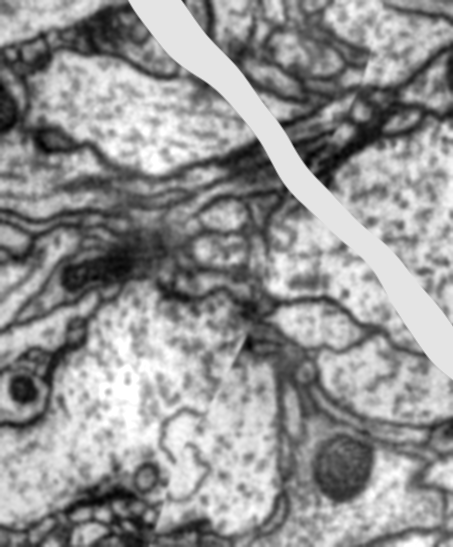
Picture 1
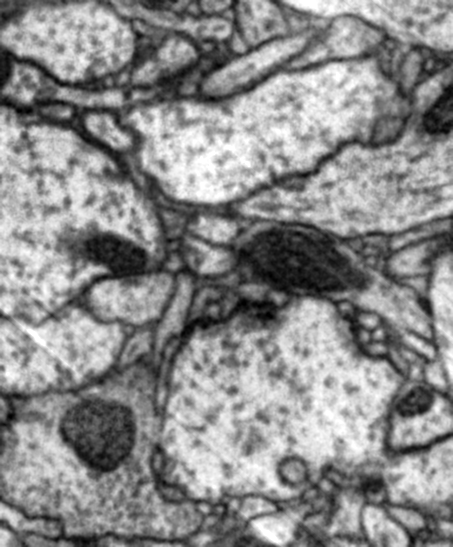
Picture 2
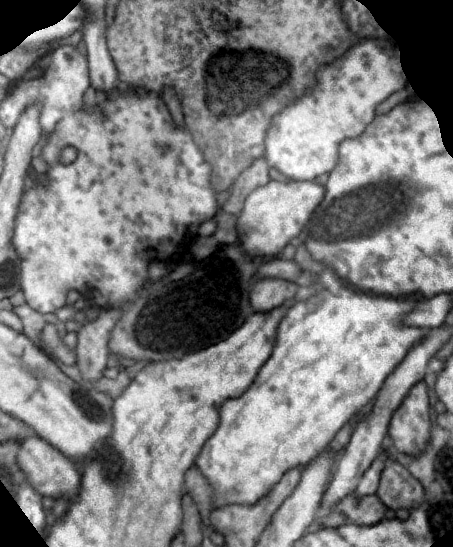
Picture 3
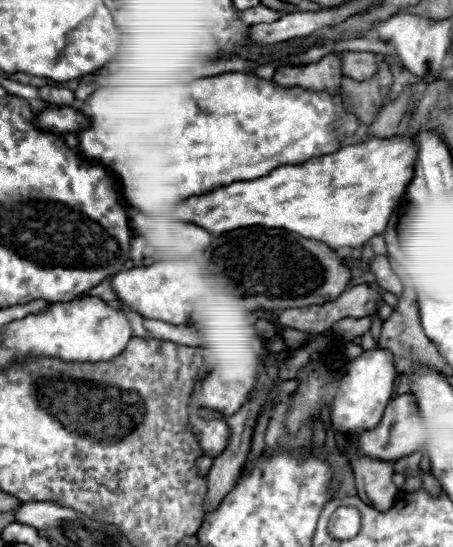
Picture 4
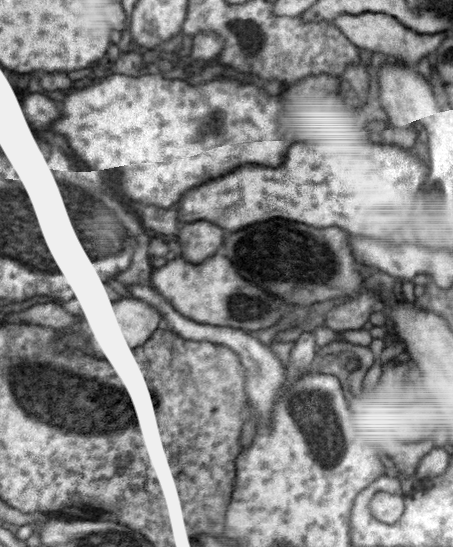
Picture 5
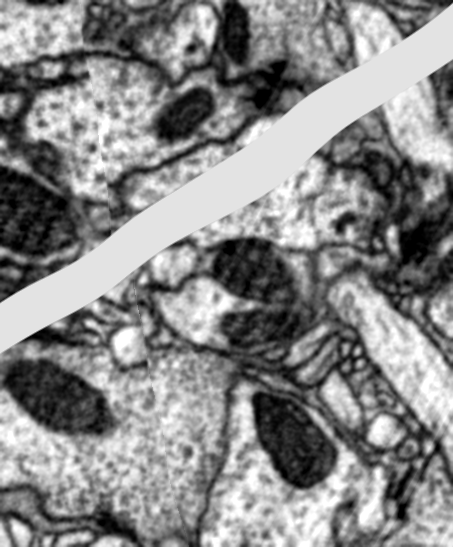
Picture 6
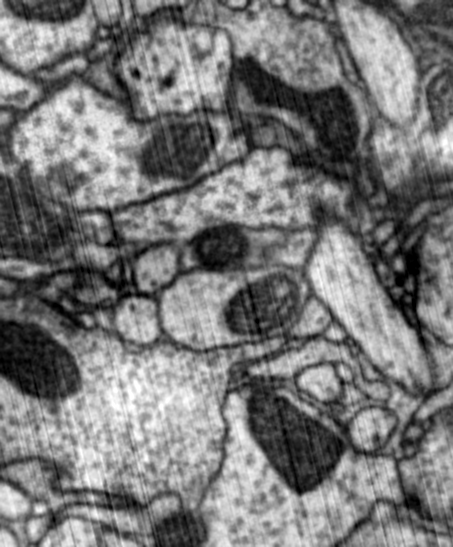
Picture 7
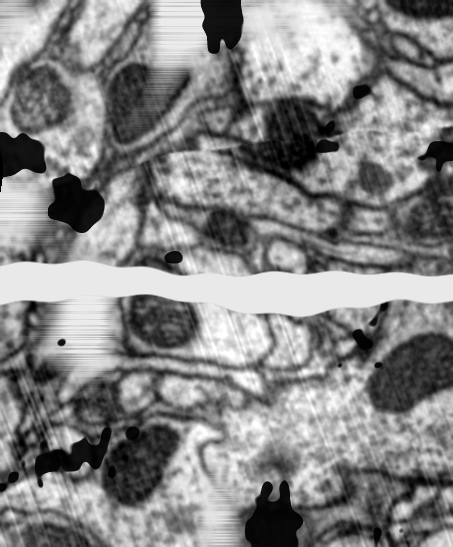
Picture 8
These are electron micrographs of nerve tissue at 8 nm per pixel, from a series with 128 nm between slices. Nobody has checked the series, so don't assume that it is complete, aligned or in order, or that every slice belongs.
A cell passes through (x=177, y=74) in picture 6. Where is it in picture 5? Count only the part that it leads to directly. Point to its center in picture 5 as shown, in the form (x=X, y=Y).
(x=206, y=46)

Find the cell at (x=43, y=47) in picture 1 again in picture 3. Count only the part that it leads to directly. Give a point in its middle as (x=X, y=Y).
(x=192, y=534)

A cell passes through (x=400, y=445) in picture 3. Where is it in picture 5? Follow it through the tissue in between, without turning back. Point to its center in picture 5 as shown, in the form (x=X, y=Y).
(x=160, y=16)

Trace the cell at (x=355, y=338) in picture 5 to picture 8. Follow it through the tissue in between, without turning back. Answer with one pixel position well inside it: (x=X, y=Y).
(x=135, y=391)

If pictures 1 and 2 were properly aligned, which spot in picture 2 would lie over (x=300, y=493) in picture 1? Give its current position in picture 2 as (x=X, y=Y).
(x=136, y=470)

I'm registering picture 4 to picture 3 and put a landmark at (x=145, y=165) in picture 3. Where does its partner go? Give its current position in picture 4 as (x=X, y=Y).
(x=229, y=409)

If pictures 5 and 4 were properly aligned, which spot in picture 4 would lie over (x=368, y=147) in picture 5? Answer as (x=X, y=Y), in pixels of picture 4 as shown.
(x=341, y=155)

